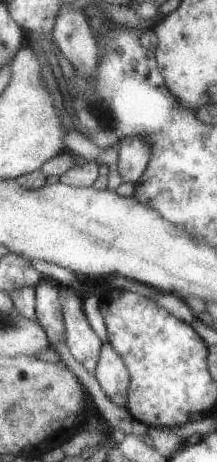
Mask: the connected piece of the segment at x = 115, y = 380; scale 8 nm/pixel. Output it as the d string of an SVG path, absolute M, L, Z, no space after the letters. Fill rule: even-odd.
M107 340L102 344L102 361L98 362L98 370L94 376L116 406L126 407L130 374L114 346Z

